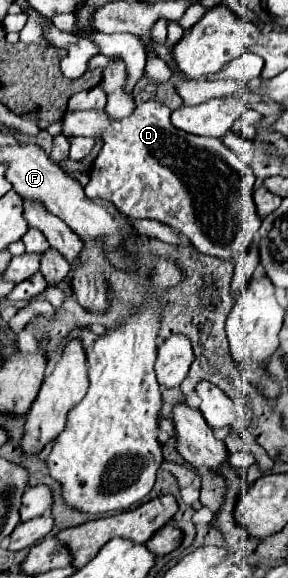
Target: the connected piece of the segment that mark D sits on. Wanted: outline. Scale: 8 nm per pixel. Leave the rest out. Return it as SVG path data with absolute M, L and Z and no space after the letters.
M157 101L136 105L133 113L122 119L111 119L105 113L105 109L69 113L63 125L65 135L81 135L103 141L89 171L89 183L85 187L85 195L111 201L121 213L125 213L131 219L155 219L177 229L203 255L219 257L223 261L237 259L241 257L241 253L253 247L257 239L257 229L261 225L261 217L257 215L253 205L255 175L251 167L243 163L219 139L197 137L179 131L171 125L169 115L171 111Z

